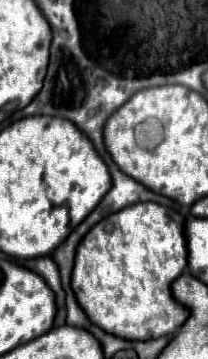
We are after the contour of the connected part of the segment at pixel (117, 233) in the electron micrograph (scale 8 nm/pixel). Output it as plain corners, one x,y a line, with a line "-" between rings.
136,203
96,223
78,243
70,287
82,311
102,331
128,341
172,335
188,311
172,299
170,285
186,267
184,215
156,203

